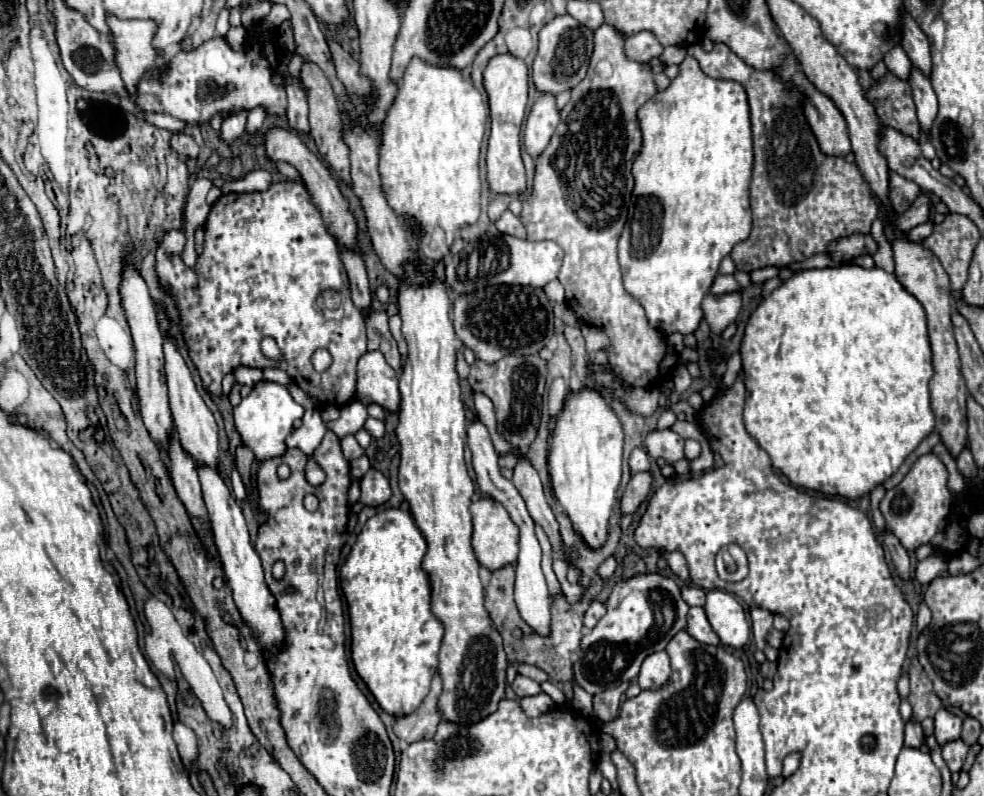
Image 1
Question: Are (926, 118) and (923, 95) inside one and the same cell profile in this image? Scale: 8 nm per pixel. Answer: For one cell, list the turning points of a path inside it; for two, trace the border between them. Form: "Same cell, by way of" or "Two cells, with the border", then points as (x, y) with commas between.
Same cell, by way of (925, 106)

